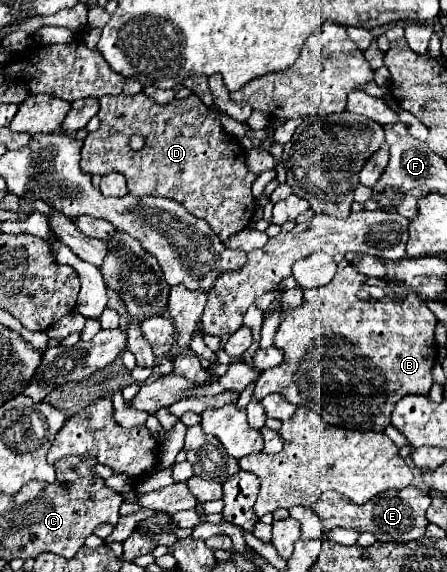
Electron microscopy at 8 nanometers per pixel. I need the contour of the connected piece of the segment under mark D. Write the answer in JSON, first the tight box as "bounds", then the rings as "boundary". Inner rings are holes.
{"bounds":[81,93,257,243],"boundary":[[[145,93],[137,95],[103,95],[99,97],[99,113],[101,127],[95,133],[89,133],[83,149],[81,149],[81,169],[89,175],[107,175],[107,173],[121,173],[127,179],[127,189],[135,197],[169,197],[179,201],[191,215],[205,219],[221,243],[227,243],[229,237],[239,233],[251,223],[255,199],[251,195],[251,185],[257,175],[247,169],[245,151],[227,135],[221,125],[219,117],[209,111],[197,95],[187,99],[175,99],[167,105],[153,103],[151,97]],[[131,135],[141,135],[145,139],[143,149],[135,151],[129,145]]]}

